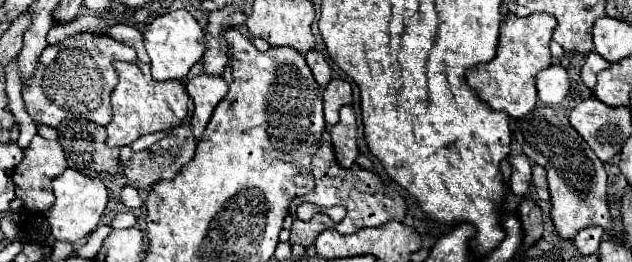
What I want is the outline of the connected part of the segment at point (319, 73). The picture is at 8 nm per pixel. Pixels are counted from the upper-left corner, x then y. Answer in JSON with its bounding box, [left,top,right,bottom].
[306,51,332,87]

